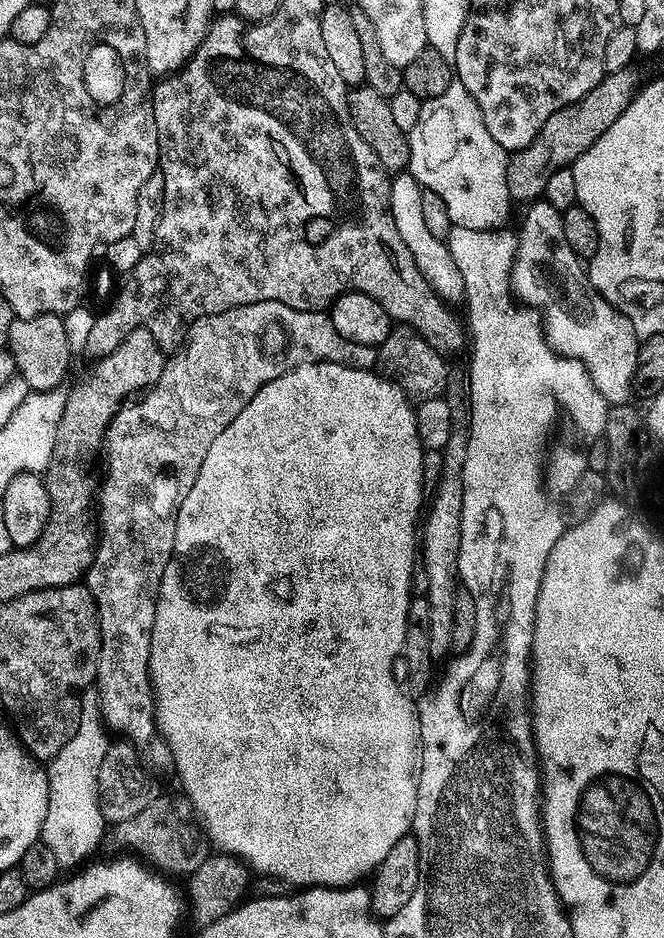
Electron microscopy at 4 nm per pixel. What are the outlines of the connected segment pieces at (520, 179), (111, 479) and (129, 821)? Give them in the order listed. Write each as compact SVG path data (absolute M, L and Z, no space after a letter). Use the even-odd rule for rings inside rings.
M631 67L623 68L617 72L607 73L590 94L586 94L578 102L550 114L538 130L534 142L522 150L511 153L506 166L506 190L512 195L513 201L535 202L543 197L546 190L546 182L554 174L554 170L567 168L579 156L586 154L618 118L630 106L634 95L632 88L632 71Z
M258 302L257 304L231 308L218 314L199 316L197 320L191 321L187 325L184 343L167 357L162 370L162 378L158 378L156 384L153 384L139 399L132 402L137 402L137 404L129 403L127 406L121 407L116 417L108 423L108 430L103 435L103 447L106 449L106 452L108 450L108 477L105 478L104 489L100 492L98 520L100 524L108 520L108 536L102 532L99 533L98 543L95 545L94 552L99 554L100 560L92 557L92 563L96 565L96 568L92 566L88 568L88 571L92 573L92 585L87 587L96 588L96 594L93 598L96 600L96 613L100 619L100 657L98 658L94 691L100 701L100 719L104 721L105 725L113 733L115 733L114 731L117 732L115 734L117 737L127 740L128 743L136 748L141 764L153 777L168 775L171 777L176 771L174 754L170 754L170 746L160 737L159 732L156 730L156 701L152 695L152 675L148 673L148 667L150 666L150 638L152 637L152 627L154 626L156 599L158 598L158 590L162 582L162 574L166 570L174 550L174 534L176 533L178 510L182 506L186 494L190 494L190 486L194 486L194 478L198 478L198 470L202 470L202 458L206 458L206 450L210 450L210 442L214 442L214 438L218 438L218 434L222 430L226 430L226 426L230 422L234 422L234 418L238 414L242 414L242 410L248 405L250 398L254 398L254 394L258 394L261 386L282 374L286 374L290 370L294 370L298 366L319 364L321 362L325 364L341 364L347 368L372 370L378 364L378 350L375 345L350 342L346 338L342 338L342 334L338 334L338 330L334 330L334 322L331 315L325 314L320 310L315 312L294 310L282 302Z
M156 794L139 814L134 814L134 818L126 818L126 822L115 825L114 832L126 847L137 852L133 852L137 857L145 861L148 859L147 863L153 869L161 868L164 872L173 872L174 875L183 877L210 855L210 844L205 833L197 825L196 829L192 820L194 821L194 809L187 796Z

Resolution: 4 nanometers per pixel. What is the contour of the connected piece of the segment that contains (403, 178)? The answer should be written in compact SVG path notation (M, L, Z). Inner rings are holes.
M401 170L391 177L390 186L390 210L394 218L394 226L398 226L398 234L402 237L402 242L406 242L406 250L414 258L414 266L426 278L426 282L435 290L437 296L445 302L463 301L464 283L462 282L462 273L458 266L454 266L454 258L450 254L447 243L430 234L425 225L425 217L422 215L422 196L424 188L416 179L412 177L411 172Z

